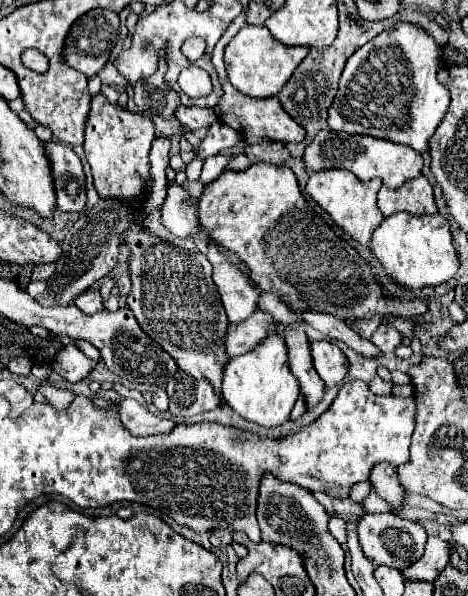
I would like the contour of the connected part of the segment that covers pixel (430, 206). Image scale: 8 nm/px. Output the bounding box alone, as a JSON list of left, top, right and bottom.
[378,175,438,217]

